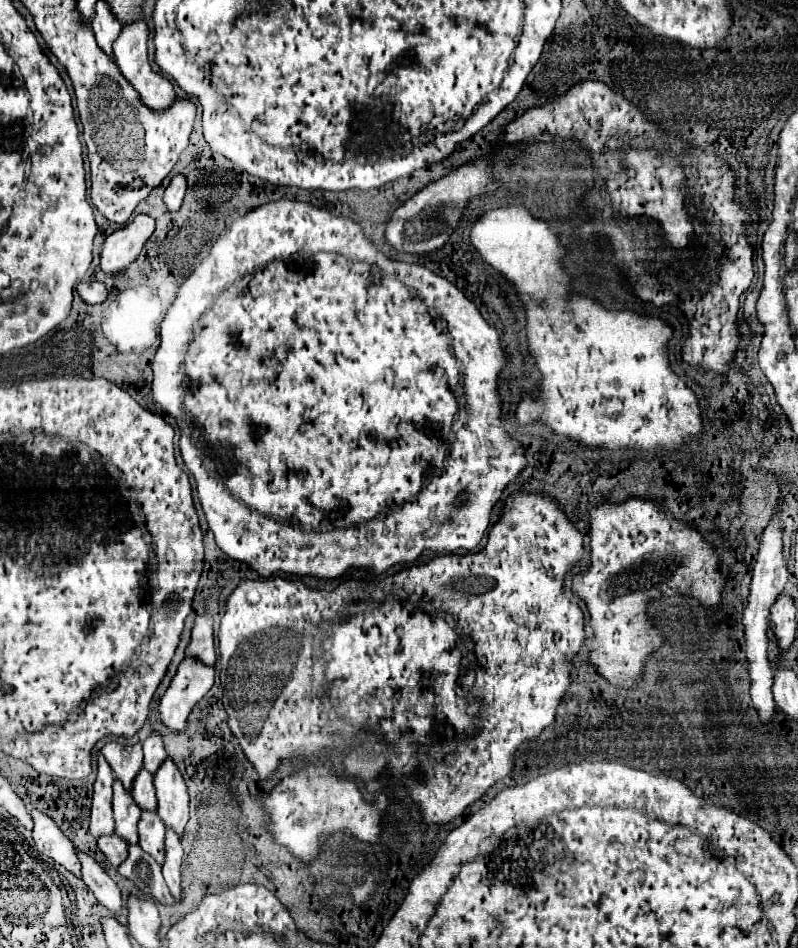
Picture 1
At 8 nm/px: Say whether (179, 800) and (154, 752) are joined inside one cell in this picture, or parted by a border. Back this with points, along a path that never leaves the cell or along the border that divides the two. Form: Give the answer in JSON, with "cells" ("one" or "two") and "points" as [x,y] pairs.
{"cells":"two","points":[[154,775],[159,771],[159,768],[162,767],[163,762],[165,762],[165,760],[168,757]]}

